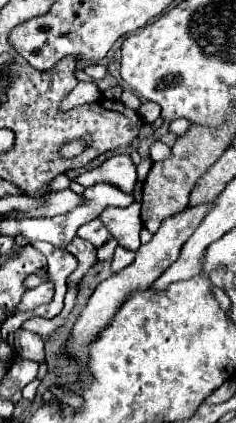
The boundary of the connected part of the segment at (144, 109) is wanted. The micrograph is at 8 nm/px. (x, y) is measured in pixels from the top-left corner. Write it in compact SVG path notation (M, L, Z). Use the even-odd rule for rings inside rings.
M145 101L139 109L137 109L139 117L145 121L145 123L153 123L157 117L159 117L159 105L155 105L153 101Z

